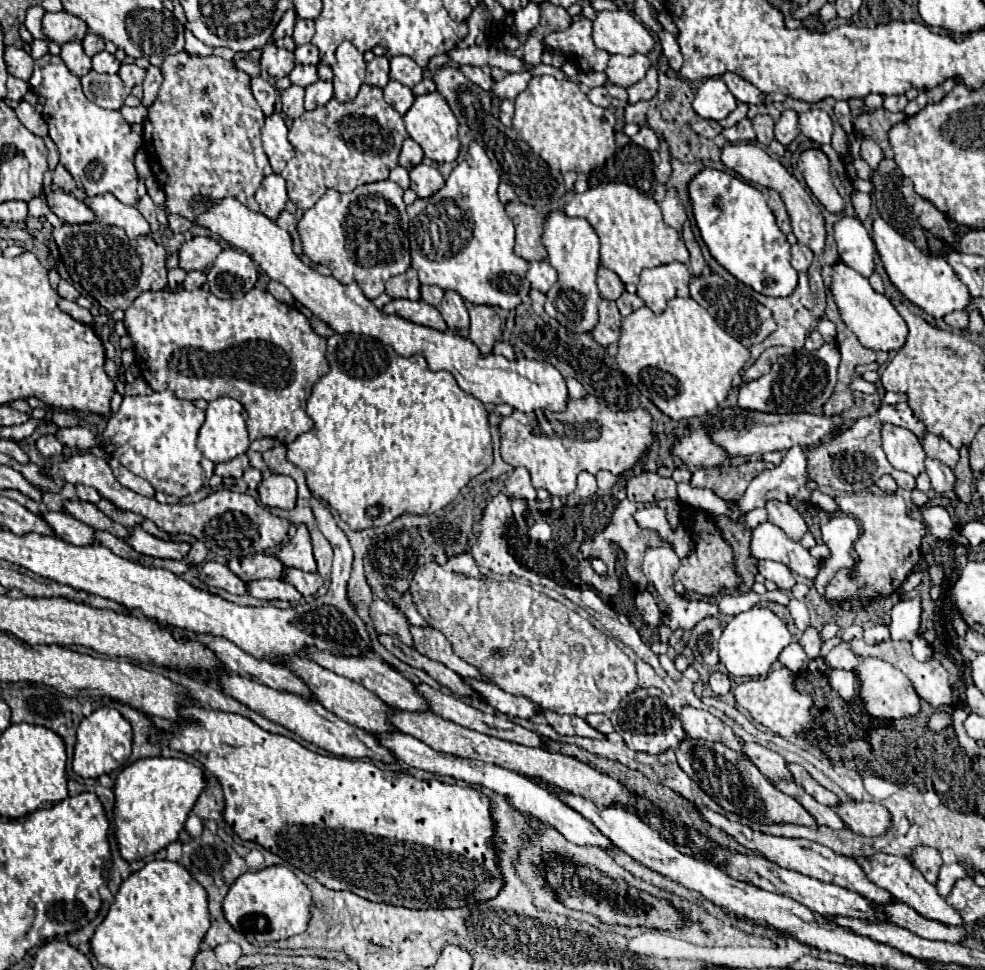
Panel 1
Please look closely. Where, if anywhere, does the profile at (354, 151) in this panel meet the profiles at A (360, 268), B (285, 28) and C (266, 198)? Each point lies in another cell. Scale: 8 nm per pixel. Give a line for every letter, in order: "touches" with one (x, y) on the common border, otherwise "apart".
A: touches (343, 192)
B: apart
C: touches (285, 185)

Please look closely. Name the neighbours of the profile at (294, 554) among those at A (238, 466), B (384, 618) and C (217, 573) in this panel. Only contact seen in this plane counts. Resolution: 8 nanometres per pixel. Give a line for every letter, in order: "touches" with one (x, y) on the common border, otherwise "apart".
A: apart
B: apart
C: apart

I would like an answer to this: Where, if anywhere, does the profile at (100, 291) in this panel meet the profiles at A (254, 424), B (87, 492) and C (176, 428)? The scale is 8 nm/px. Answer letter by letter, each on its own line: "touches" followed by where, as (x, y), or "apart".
A: touches (142, 292)
B: apart
C: apart

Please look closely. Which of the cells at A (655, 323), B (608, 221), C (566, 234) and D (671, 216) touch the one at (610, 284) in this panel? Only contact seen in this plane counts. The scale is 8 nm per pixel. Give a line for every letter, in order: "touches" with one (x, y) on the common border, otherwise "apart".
A: apart
B: touches (614, 273)
C: touches (596, 283)
D: apart

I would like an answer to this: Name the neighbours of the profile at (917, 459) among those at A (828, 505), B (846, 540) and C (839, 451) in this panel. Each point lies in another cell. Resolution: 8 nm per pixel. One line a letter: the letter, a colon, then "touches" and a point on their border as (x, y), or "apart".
A: apart
B: apart
C: touches (886, 454)

